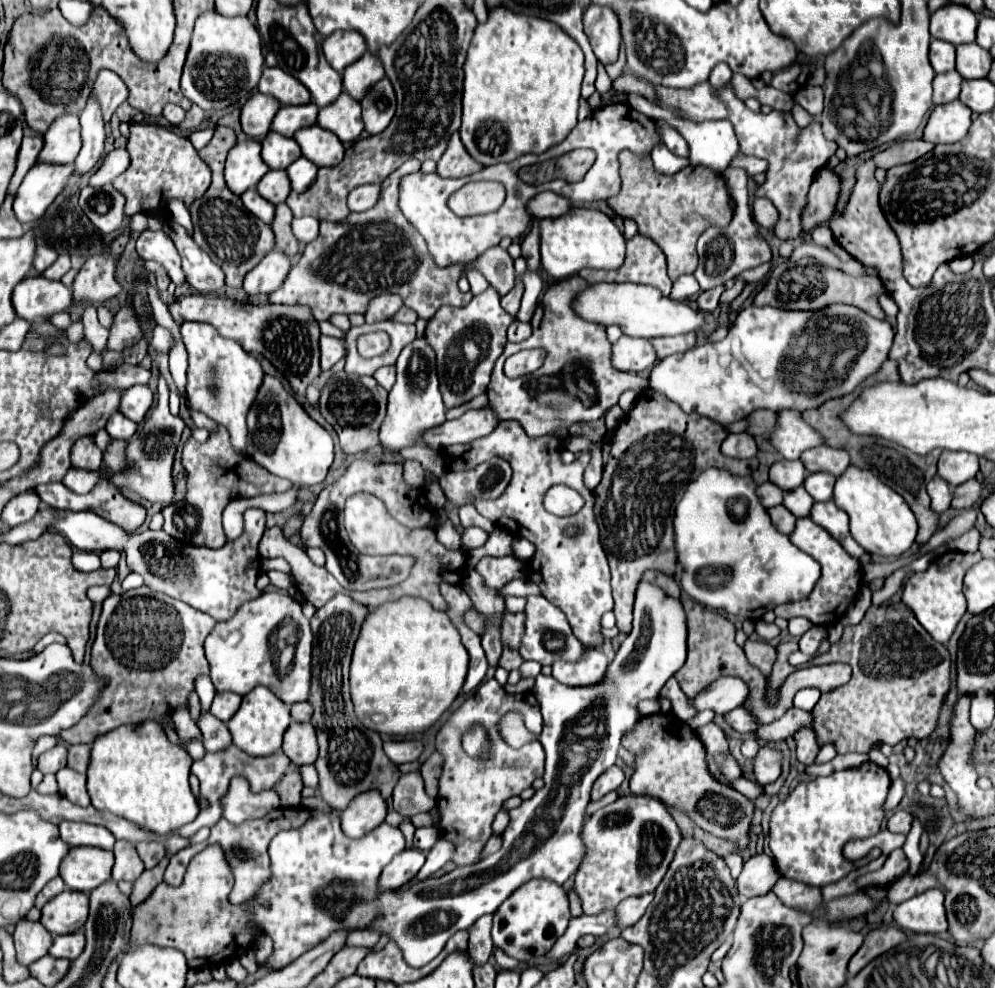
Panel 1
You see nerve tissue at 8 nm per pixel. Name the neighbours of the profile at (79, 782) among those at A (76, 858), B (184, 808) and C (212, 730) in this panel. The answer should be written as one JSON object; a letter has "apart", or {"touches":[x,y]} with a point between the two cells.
{"A":"apart","B":{"touches":[86,789]},"C":"apart"}

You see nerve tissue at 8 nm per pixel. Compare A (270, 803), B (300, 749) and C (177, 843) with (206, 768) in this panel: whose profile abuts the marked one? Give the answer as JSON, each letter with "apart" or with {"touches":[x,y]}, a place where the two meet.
{"A":{"touches":[248,786]},"B":{"touches":[287,757]},"C":{"touches":[181,835]}}

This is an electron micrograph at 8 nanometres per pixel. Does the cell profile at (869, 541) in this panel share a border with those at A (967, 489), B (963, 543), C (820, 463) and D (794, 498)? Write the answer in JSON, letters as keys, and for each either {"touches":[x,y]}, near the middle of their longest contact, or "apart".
{"A":"apart","B":"apart","C":{"touches":[843,470]},"D":"apart"}

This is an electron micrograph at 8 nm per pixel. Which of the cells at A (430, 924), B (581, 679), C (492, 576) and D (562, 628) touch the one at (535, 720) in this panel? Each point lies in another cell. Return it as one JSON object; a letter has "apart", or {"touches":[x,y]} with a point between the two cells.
{"A":{"touches":[540,711]},"B":"apart","C":"apart","D":"apart"}

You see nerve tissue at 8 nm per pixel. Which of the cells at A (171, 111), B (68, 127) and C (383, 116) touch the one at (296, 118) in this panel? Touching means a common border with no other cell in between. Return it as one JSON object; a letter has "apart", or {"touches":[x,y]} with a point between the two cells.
{"A":"apart","B":"apart","C":"apart"}

